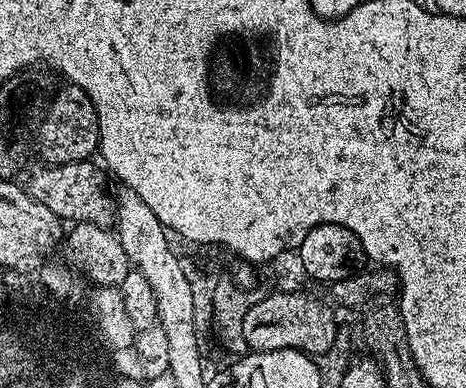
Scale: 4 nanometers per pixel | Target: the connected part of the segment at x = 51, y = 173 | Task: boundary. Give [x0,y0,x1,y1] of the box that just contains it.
[29,160,113,227]

